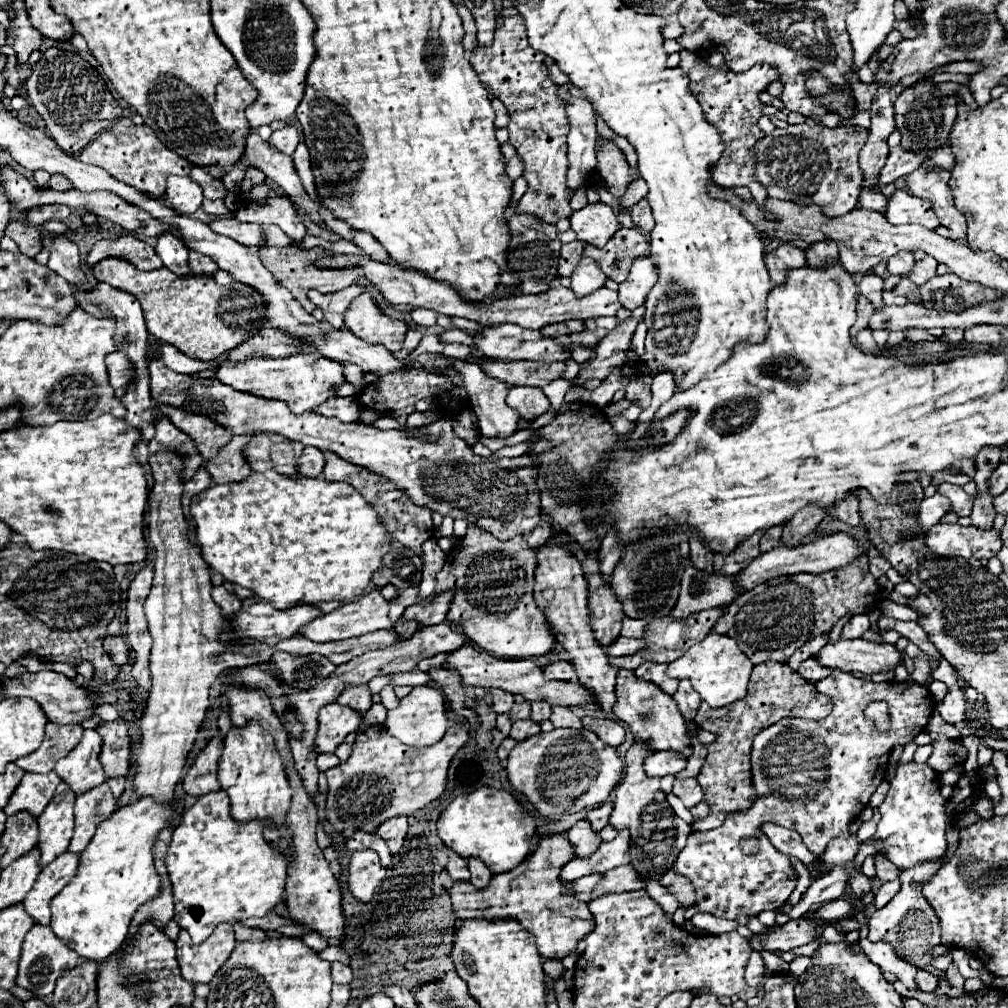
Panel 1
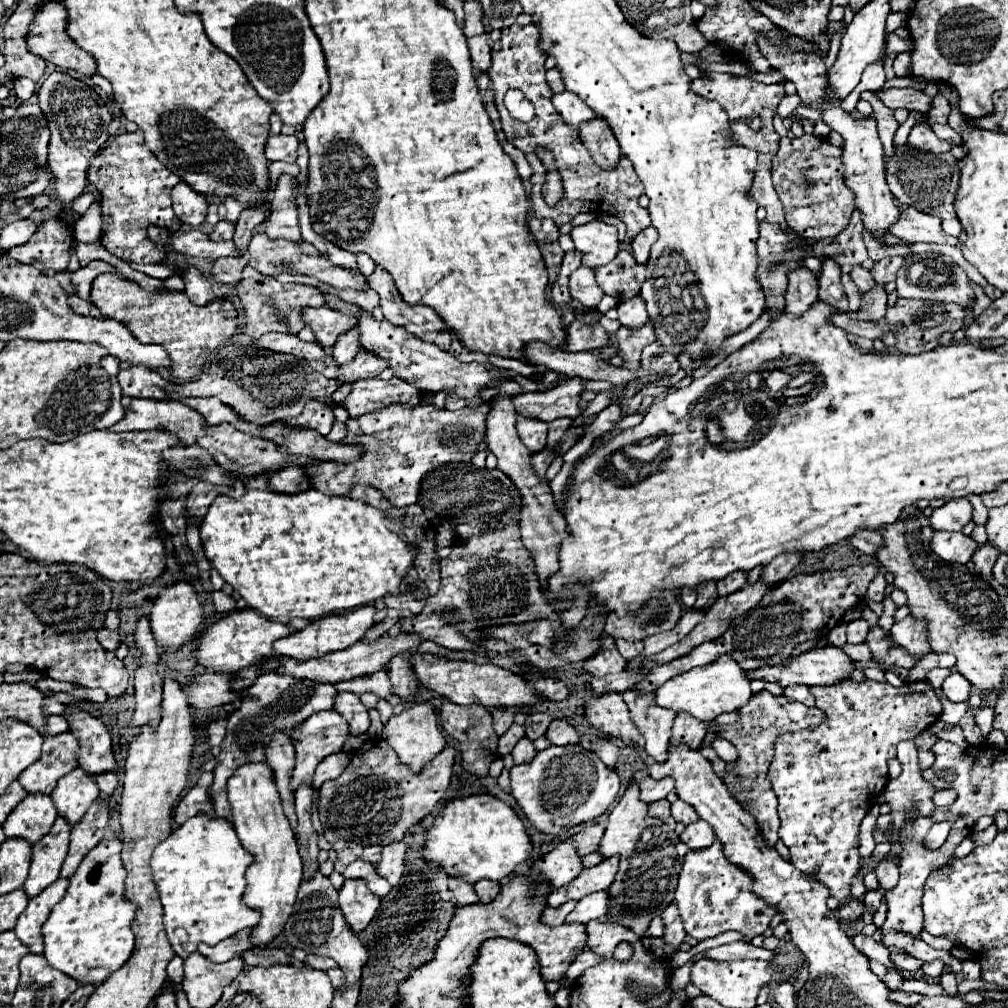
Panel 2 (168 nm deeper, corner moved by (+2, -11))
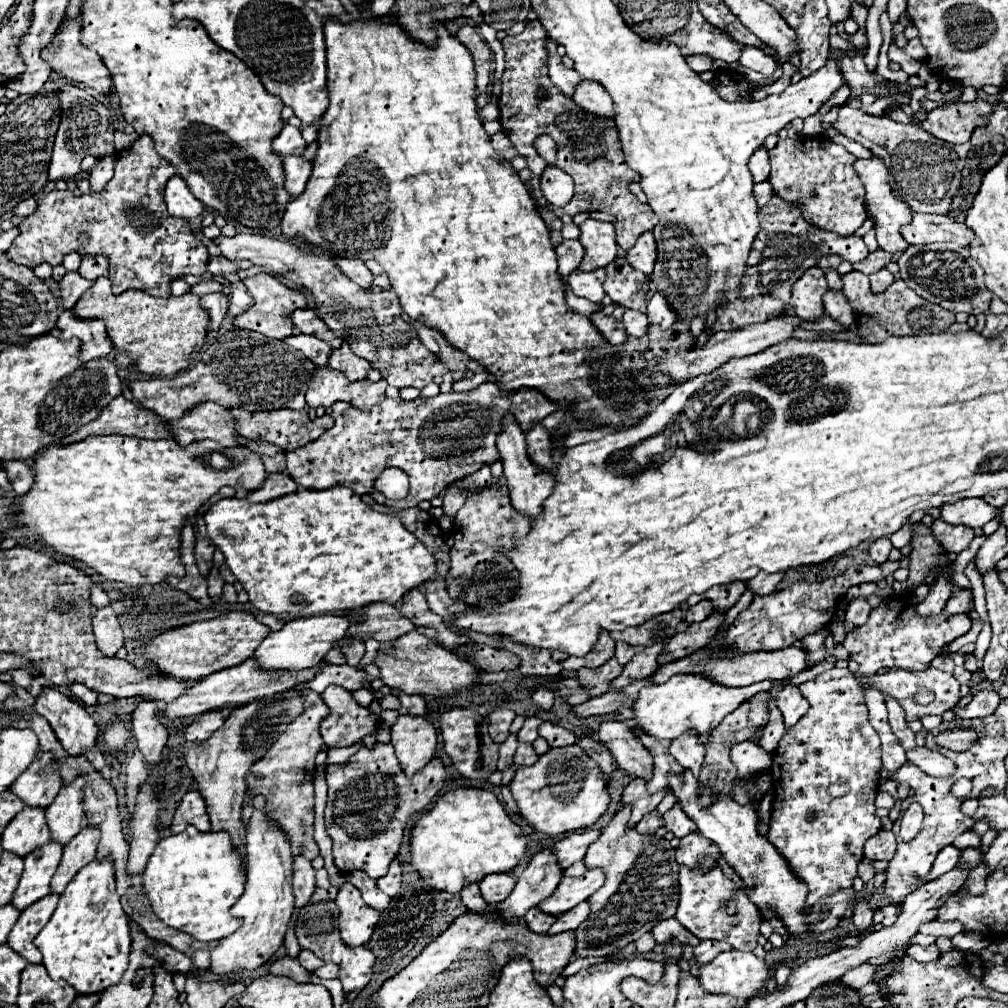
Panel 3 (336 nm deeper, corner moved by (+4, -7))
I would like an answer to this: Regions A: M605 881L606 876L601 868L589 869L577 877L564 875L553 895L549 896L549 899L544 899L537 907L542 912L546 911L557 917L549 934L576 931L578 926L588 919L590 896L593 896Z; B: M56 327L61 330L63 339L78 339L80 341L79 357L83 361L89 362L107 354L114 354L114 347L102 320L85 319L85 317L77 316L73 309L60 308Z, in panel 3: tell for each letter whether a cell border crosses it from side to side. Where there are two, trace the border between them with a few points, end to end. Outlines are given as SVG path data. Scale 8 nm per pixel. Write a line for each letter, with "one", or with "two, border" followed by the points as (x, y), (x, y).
A: two, border (587, 901), (583, 900), (556, 916)
B: one

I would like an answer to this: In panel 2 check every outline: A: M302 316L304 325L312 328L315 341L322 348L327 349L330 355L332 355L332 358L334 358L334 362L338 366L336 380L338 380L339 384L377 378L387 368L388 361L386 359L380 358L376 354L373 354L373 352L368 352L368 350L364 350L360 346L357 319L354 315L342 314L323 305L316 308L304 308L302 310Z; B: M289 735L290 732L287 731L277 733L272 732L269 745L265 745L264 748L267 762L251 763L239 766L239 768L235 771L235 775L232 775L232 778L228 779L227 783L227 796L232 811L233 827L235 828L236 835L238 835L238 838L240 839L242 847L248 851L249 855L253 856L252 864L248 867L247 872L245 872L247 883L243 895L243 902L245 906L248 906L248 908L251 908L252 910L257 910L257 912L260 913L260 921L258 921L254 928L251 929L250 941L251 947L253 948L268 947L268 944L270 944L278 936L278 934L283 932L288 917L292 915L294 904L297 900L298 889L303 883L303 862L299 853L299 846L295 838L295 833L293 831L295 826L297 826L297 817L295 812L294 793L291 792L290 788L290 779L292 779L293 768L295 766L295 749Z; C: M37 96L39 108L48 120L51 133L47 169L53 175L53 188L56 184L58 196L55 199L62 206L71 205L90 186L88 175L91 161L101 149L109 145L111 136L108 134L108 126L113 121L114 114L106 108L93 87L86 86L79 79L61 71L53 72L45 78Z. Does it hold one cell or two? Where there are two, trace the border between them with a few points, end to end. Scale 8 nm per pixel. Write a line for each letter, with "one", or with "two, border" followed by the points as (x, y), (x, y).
A: two, border (356, 327), (353, 326), (342, 333), (329, 351)
B: two, border (267, 762), (272, 771), (283, 814), (293, 828)
C: one

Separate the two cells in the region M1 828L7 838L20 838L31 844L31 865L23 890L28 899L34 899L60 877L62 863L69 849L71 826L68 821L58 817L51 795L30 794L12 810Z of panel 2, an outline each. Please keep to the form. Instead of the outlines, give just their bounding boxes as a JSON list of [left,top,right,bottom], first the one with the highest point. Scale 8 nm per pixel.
[[1,795,58,845],[23,817,71,899]]

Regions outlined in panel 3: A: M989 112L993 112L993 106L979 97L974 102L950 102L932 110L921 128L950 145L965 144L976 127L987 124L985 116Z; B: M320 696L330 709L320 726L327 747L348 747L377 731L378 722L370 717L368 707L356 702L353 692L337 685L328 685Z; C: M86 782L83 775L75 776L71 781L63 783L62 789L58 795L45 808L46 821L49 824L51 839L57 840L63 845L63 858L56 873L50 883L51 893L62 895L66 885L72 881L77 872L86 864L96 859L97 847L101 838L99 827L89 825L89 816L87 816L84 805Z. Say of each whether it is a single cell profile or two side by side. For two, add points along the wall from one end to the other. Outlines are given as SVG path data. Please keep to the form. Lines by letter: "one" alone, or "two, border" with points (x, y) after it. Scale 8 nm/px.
A: one
B: one
C: two, border (88, 825), (75, 834), (63, 845)

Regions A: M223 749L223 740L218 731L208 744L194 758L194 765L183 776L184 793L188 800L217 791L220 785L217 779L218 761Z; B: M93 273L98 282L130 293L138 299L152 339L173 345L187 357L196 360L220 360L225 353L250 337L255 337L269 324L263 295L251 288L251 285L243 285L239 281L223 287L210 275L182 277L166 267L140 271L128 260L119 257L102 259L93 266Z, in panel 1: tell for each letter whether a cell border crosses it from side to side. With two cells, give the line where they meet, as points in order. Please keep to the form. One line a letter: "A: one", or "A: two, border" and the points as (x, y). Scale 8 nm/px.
A: one
B: one

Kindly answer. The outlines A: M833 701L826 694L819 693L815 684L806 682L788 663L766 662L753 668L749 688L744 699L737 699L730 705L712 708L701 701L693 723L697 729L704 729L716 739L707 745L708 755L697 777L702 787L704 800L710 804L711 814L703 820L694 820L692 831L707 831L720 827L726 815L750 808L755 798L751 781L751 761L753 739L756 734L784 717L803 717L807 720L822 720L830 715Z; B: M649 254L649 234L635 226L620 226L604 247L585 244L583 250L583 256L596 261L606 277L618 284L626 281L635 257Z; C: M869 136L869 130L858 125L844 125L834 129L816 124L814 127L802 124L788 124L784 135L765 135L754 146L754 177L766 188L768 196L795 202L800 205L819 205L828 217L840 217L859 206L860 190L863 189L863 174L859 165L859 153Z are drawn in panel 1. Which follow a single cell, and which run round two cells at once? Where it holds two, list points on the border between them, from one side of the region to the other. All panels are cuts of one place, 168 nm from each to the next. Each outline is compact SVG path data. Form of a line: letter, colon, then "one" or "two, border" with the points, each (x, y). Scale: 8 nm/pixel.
A: one
B: one
C: one

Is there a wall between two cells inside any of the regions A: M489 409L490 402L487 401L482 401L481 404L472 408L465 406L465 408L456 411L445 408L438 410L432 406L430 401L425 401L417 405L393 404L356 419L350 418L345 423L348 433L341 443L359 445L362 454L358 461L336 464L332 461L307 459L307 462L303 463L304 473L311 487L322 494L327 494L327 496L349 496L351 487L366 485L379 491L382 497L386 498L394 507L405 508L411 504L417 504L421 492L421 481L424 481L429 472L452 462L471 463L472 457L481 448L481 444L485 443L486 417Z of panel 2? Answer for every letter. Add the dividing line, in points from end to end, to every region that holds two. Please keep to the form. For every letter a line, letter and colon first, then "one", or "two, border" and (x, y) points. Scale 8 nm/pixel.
A: one

